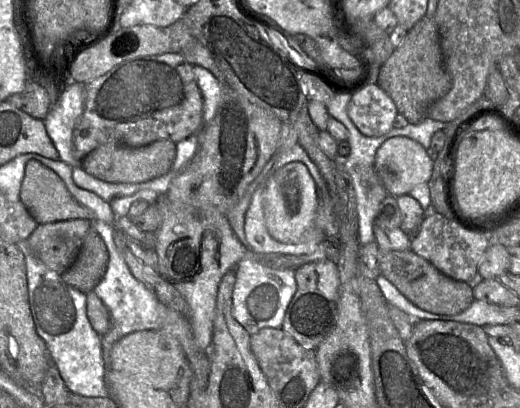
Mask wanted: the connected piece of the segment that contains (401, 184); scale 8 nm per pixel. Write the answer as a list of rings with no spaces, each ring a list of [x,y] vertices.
[[[397,136],[389,138],[377,149],[373,166],[388,194],[398,197],[409,195],[419,184],[428,183],[433,171],[433,157],[419,142]]]

